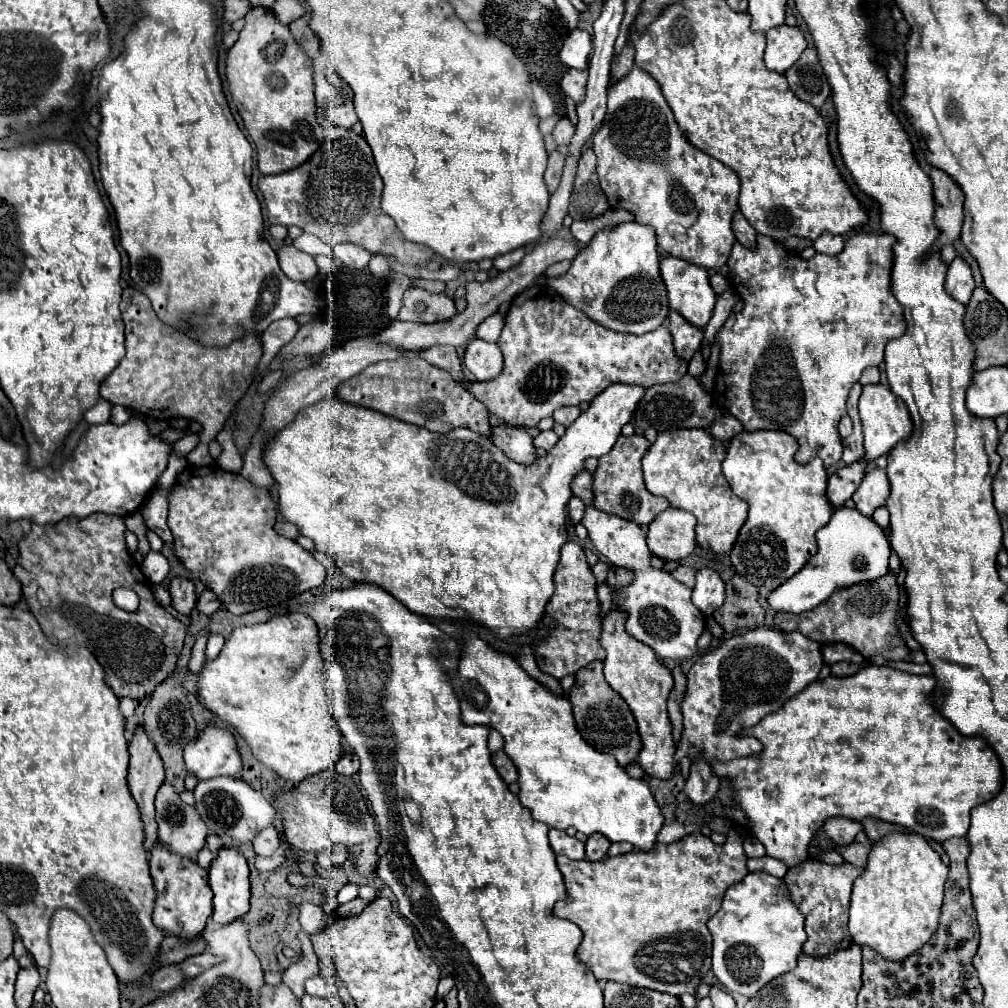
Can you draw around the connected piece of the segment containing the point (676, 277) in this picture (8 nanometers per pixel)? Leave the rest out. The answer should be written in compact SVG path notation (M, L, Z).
M667 256L661 260L661 276L663 276L667 292L669 292L671 308L677 310L683 318L687 318L689 324L693 324L697 328L705 328L713 316L713 306L715 306L715 298L717 298L711 284L709 284L707 270L699 268L695 264L683 262L681 258Z

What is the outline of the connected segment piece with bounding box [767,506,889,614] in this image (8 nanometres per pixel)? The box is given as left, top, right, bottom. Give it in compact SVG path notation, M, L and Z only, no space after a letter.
M845 506L837 508L829 524L817 532L817 544L819 552L809 560L809 564L769 594L767 604L775 612L799 614L811 610L827 600L837 588L875 580L889 572L889 542L883 528L879 528L871 518L861 516L857 510L849 510Z

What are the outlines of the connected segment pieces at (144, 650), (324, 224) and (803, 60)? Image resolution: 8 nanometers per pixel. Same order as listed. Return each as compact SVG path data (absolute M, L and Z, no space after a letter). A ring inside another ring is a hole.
M103 512L91 514L87 518L67 516L55 524L33 524L31 532L19 542L19 560L13 572L23 586L23 598L31 614L39 620L39 626L53 644L69 646L75 642L89 648L97 662L103 666L105 682L115 692L115 696L143 700L151 696L153 688L163 682L175 668L185 640L185 624L181 624L155 602L149 580L125 548L125 530L127 526L123 516L111 516ZM115 588L135 590L141 598L139 608L135 612L117 608L111 596Z
M341 128L335 142L325 140L321 148L299 168L275 176L263 176L259 180L259 190L265 196L271 224L295 224L305 232L319 236L329 246L353 242L371 254L393 256L401 264L413 266L429 262L435 256L431 248L407 242L397 230L395 222L381 210L381 176L373 162L369 144L353 130Z
M807 48L801 58L785 72L785 76L795 96L803 102L813 104L815 108L821 108L827 96L831 94L831 86L827 84L815 48Z

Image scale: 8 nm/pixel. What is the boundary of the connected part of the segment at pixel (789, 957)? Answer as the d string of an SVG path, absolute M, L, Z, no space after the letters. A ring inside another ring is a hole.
M767 872L747 874L741 882L727 888L721 908L707 922L707 928L713 936L713 972L715 972L715 976L729 992L745 994L747 998L751 998L767 982L771 982L773 978L795 968L803 942L807 940L803 922L805 922L805 916L793 904L783 878L775 878Z

